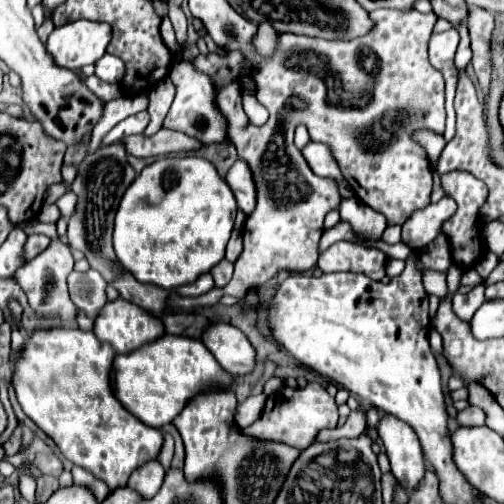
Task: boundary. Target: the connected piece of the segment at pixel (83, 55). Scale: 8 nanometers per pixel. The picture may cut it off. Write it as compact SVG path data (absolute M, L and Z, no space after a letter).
M71 21L55 27L47 39L47 51L57 65L79 71L85 65L97 63L111 41L111 27L95 21Z

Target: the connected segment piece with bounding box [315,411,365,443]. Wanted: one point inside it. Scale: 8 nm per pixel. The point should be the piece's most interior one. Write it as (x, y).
(355, 425)

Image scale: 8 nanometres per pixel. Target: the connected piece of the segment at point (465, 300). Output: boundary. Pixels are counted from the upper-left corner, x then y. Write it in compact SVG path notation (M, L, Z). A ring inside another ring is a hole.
M475 285L467 295L455 293L452 299L453 311L463 321L469 321L473 317L473 313L481 307L483 301L485 301L485 285Z

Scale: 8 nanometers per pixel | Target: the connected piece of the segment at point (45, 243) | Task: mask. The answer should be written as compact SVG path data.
M29 235L27 245L25 245L25 259L33 259L37 257L41 251L45 251L49 247L49 237L47 235Z

